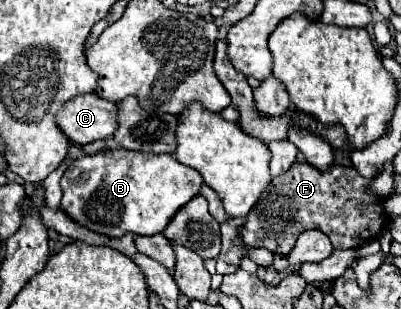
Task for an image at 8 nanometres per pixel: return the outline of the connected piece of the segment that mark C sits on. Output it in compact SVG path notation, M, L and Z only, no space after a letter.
M95 93L79 95L63 105L55 117L57 127L75 145L87 145L97 139L109 139L115 131L115 103Z

